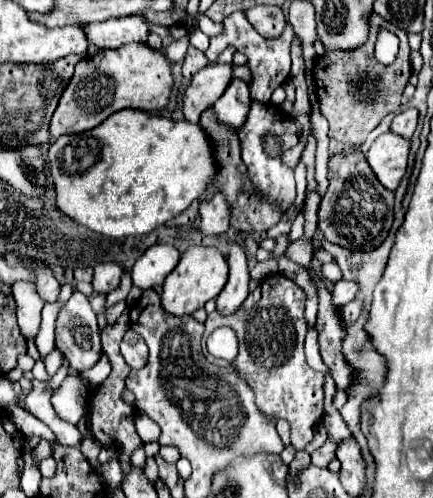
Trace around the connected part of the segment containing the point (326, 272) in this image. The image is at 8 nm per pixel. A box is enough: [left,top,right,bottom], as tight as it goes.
[321,262,343,282]

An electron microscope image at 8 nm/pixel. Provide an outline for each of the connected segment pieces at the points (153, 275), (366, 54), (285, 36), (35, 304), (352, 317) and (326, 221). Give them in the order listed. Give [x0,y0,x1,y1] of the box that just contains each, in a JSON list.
[[131,244,179,290],[313,14,411,148],[205,12,295,102],[11,280,45,338],[339,298,363,326],[319,150,393,252]]

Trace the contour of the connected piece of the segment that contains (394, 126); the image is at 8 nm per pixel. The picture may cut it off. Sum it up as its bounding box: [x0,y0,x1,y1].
[391,108,417,140]

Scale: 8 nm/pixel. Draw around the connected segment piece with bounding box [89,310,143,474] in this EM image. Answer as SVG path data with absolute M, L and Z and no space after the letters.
M123 310L123 314L119 316L119 320L111 326L107 324L103 330L101 330L101 350L103 354L109 358L111 362L111 374L107 376L107 380L103 380L99 386L93 388L91 392L91 414L89 414L89 424L91 424L91 434L105 446L105 448L117 448L119 452L119 464L121 464L121 470L123 474L129 472L131 468L131 454L143 444L141 438L137 436L135 430L135 418L137 418L137 410L127 404L123 400L123 392L125 392L125 378L129 376L131 368L125 364L123 356L121 356L121 350L119 350L119 344L125 336L125 332L129 330L129 310Z

